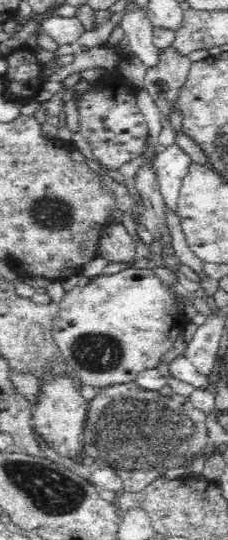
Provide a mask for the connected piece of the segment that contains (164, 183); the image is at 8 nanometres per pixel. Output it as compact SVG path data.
M179 145L160 148L156 155L155 170L160 193L165 200L166 209L177 215L176 207L183 178L194 162Z

